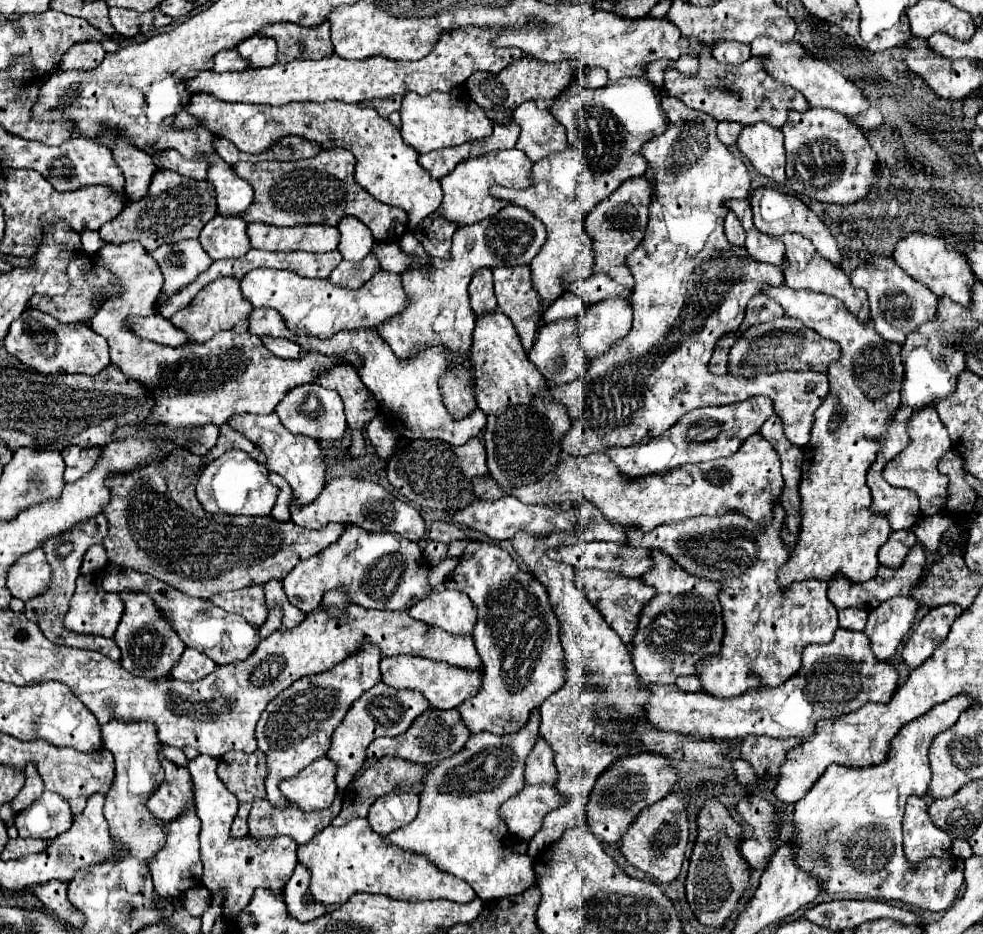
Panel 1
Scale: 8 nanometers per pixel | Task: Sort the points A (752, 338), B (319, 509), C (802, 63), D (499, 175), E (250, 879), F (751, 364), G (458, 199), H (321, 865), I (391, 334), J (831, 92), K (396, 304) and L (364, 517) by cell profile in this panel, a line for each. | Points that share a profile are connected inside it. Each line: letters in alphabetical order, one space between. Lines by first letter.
A F
B L
C J
D G
E
H
I
K

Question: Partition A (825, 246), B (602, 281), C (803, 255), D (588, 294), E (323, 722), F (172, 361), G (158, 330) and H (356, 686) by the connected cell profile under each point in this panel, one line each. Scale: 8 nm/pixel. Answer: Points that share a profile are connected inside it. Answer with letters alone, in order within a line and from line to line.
A
B D
C
E H
F
G

